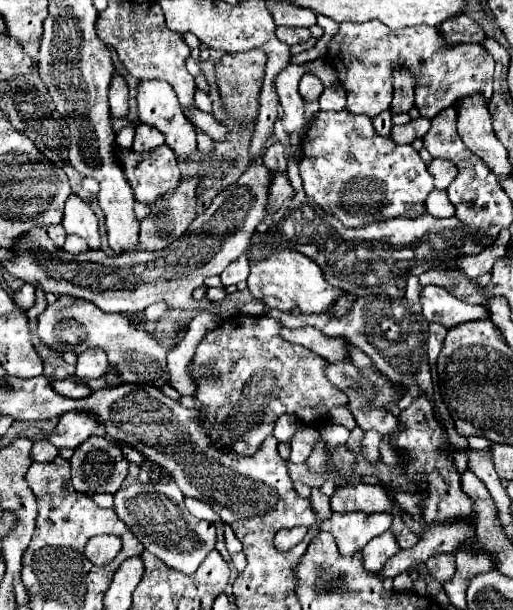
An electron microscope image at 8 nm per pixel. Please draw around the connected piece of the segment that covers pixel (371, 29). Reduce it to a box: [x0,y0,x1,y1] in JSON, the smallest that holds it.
[327,21,493,119]

